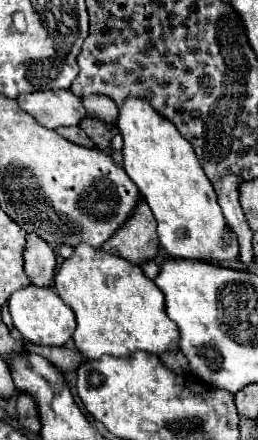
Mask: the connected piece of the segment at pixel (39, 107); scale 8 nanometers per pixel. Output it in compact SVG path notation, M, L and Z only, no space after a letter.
M70 89L28 93L20 95L16 101L26 113L30 113L46 129L72 127L78 125L82 117L86 117L82 99L76 97Z

